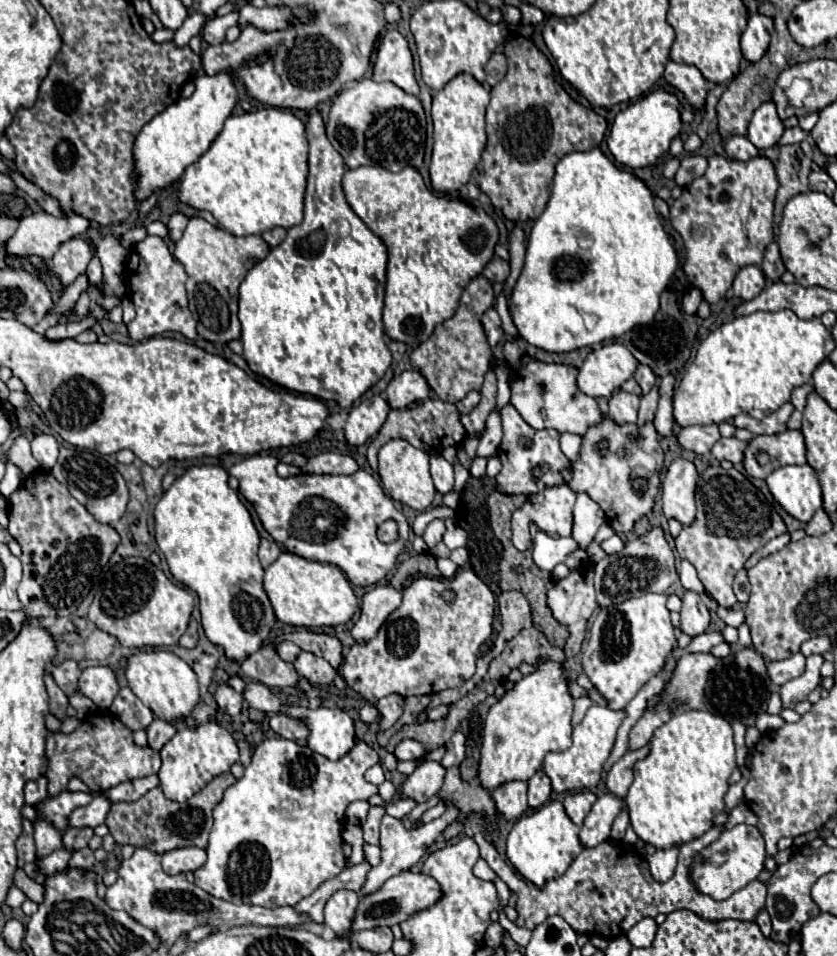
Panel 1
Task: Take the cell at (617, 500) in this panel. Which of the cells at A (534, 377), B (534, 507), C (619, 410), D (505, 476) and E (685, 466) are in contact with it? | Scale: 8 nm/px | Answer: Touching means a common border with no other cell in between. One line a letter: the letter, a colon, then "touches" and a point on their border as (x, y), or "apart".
A: touches (592, 425)
B: touches (570, 487)
C: touches (618, 423)
D: touches (571, 474)
E: touches (661, 482)

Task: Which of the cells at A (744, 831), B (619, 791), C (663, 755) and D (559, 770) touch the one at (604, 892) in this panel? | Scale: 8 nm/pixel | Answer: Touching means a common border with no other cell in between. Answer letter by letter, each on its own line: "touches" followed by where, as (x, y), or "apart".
A: touches (701, 892)
B: apart
C: touches (696, 837)
D: apart

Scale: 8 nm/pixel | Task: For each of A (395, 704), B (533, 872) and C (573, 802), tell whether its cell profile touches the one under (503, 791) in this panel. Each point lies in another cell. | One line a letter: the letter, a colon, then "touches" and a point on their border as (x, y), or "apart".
A: apart
B: touches (521, 814)
C: apart

